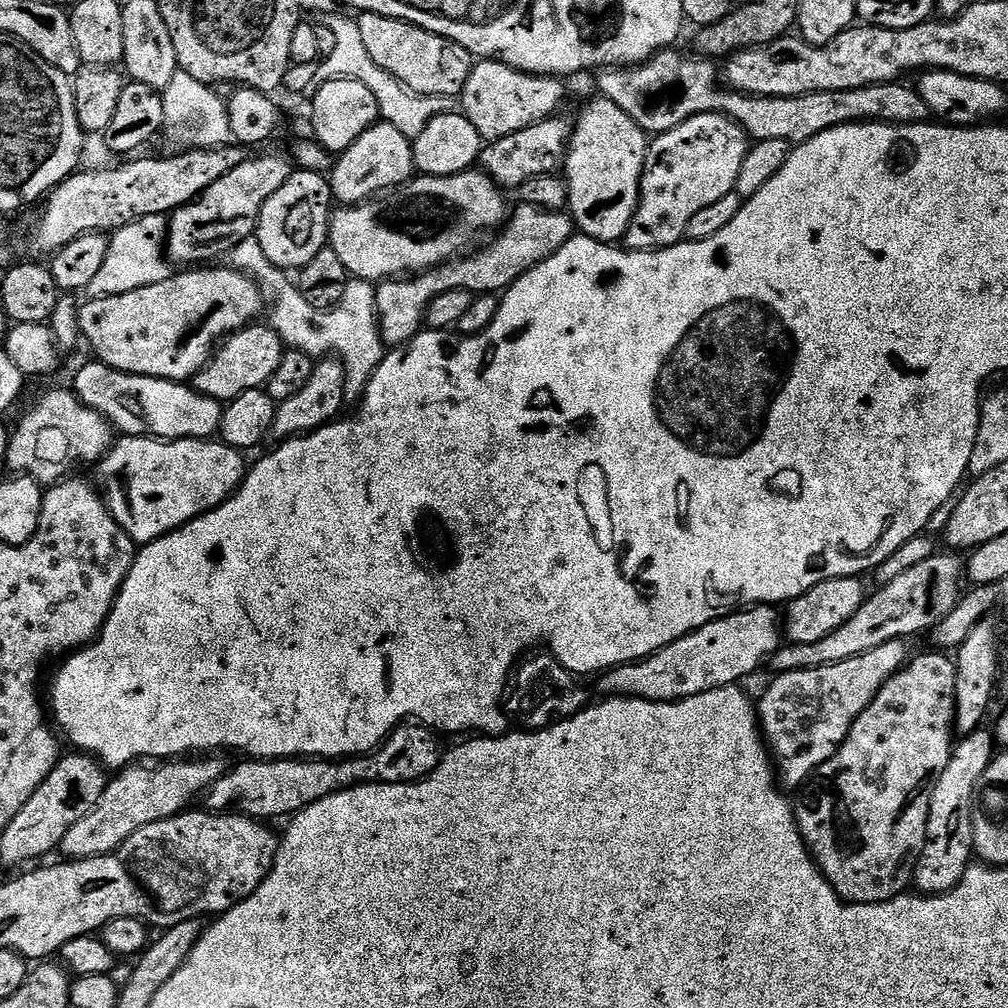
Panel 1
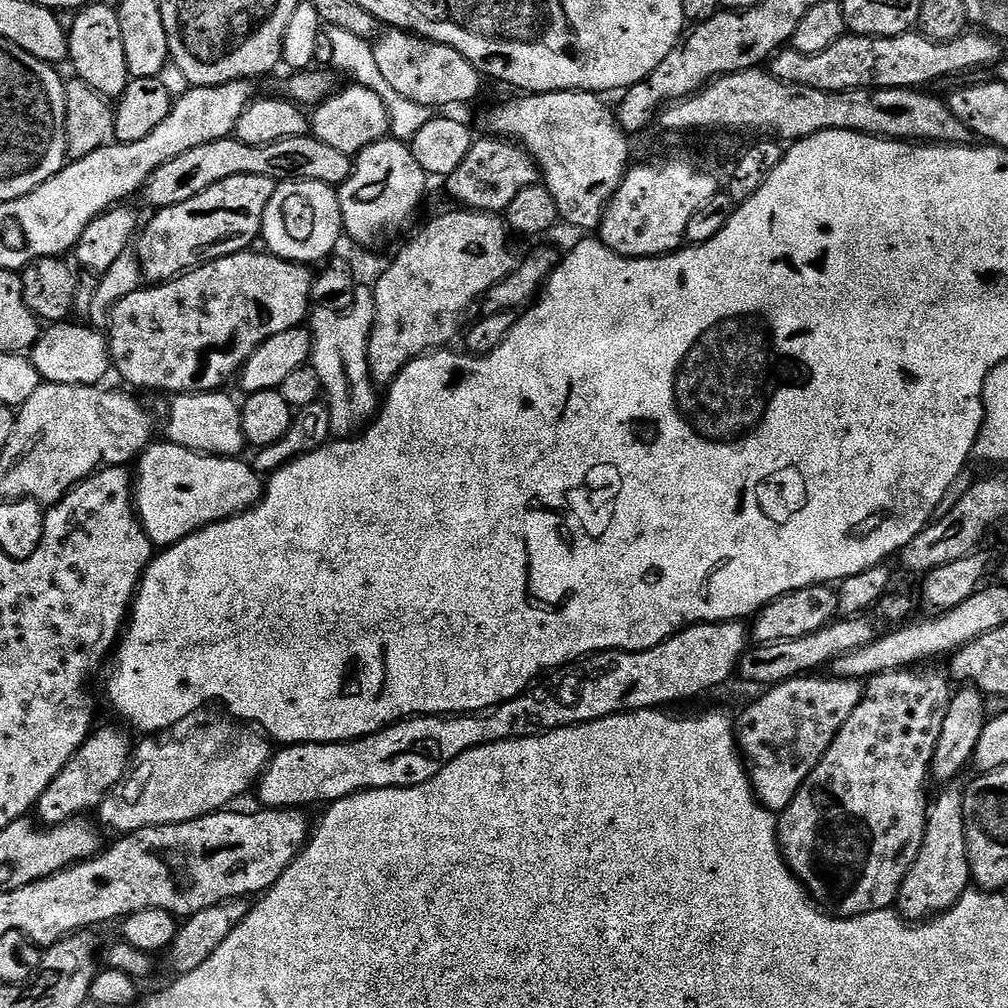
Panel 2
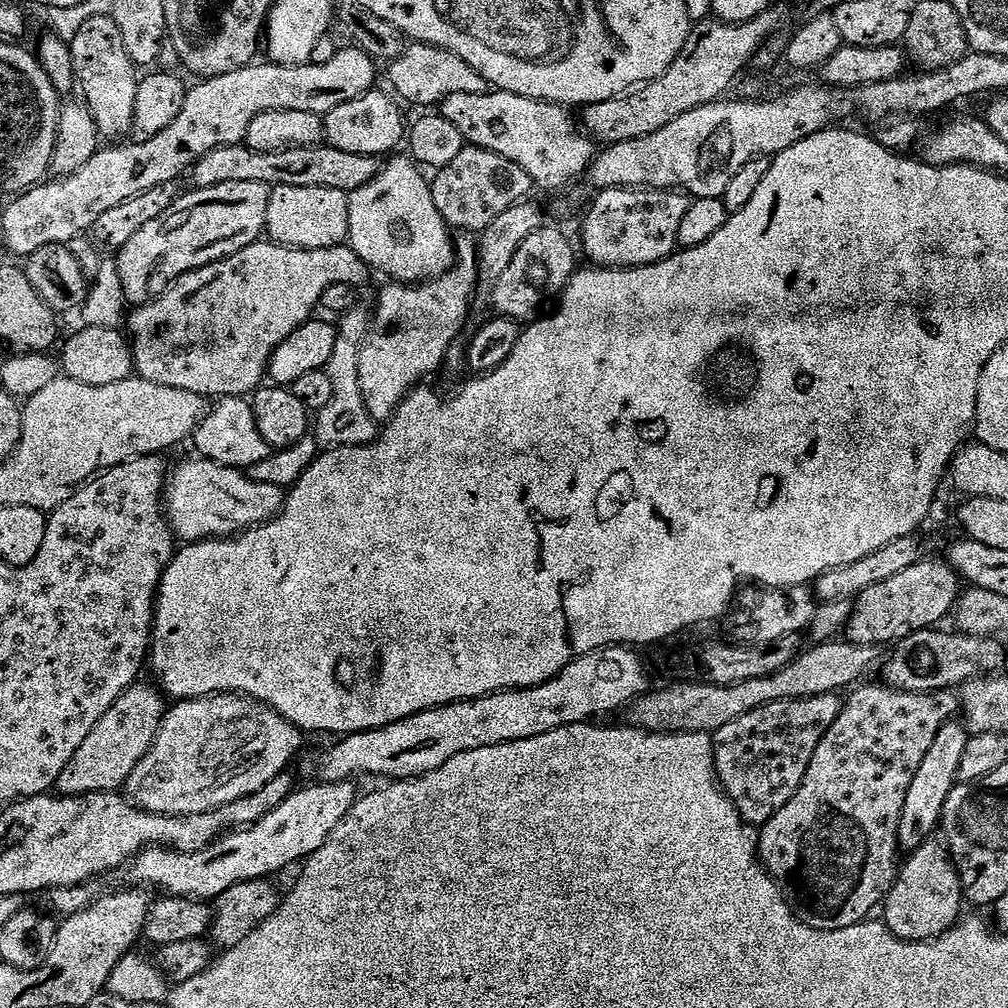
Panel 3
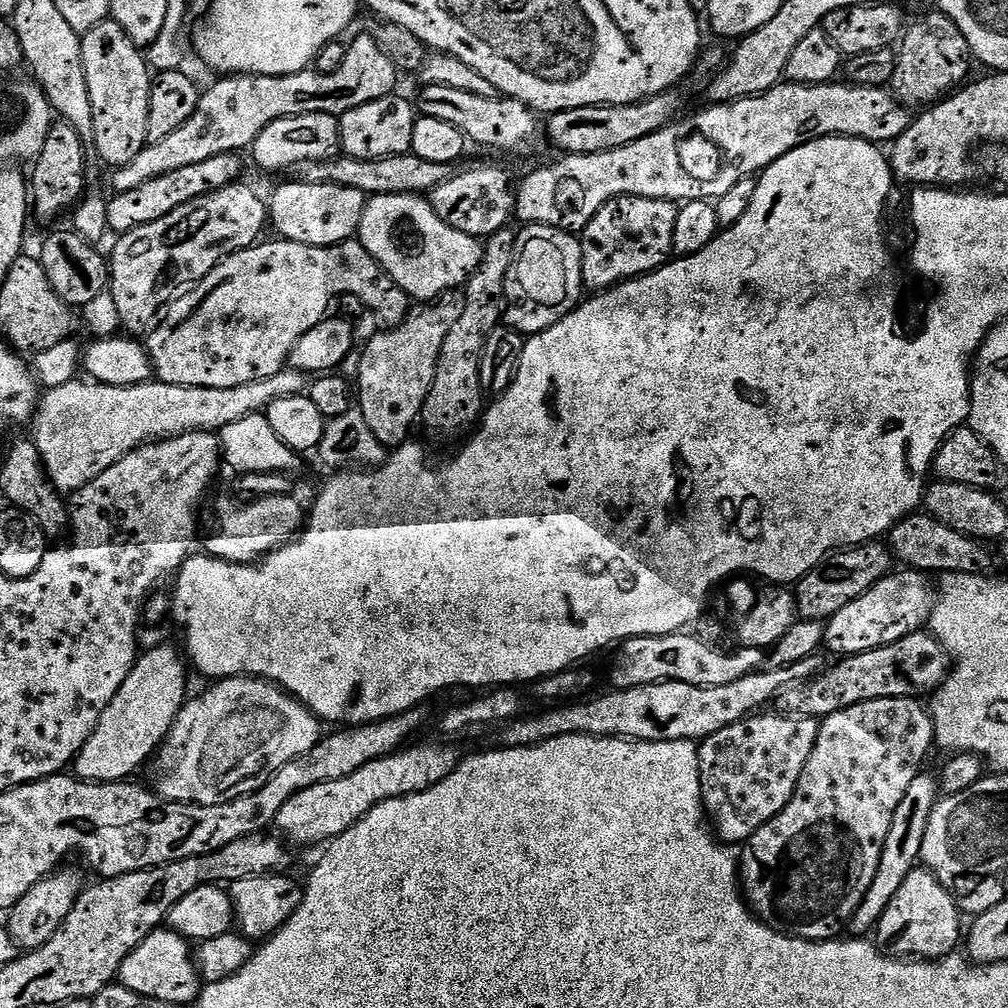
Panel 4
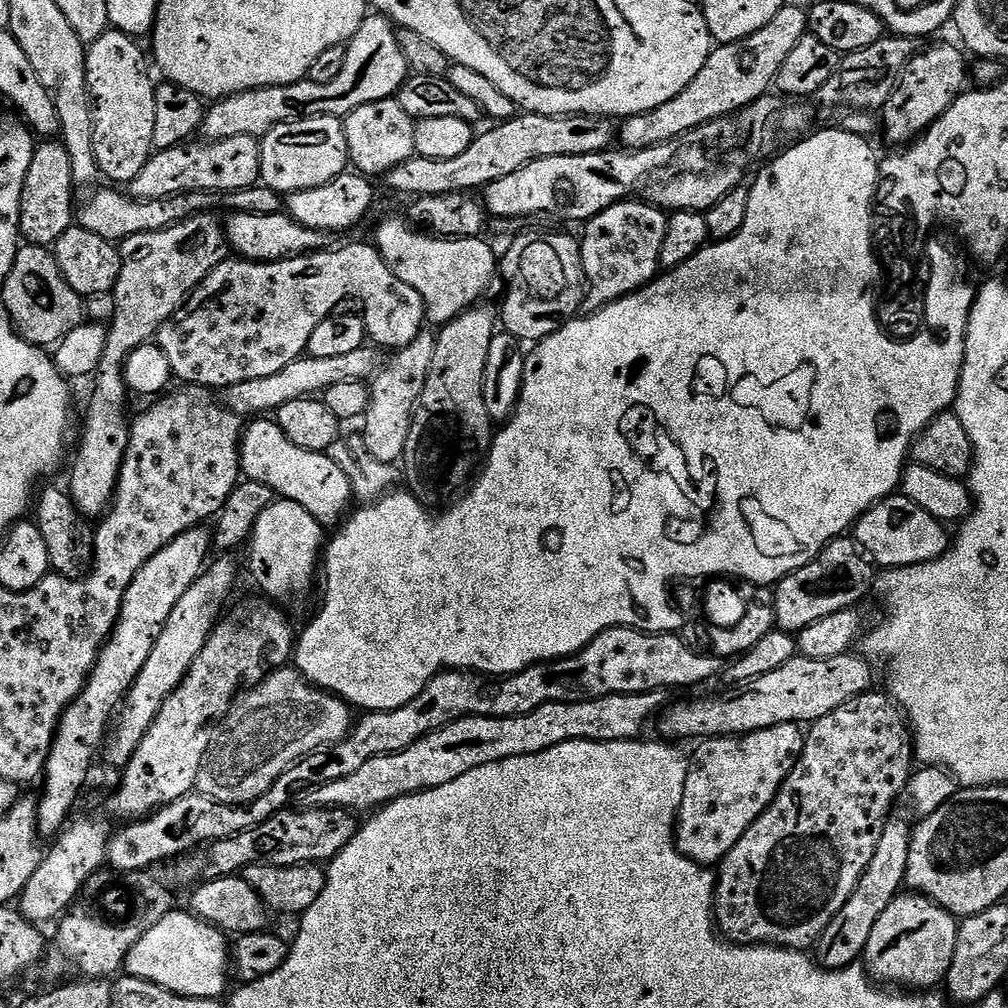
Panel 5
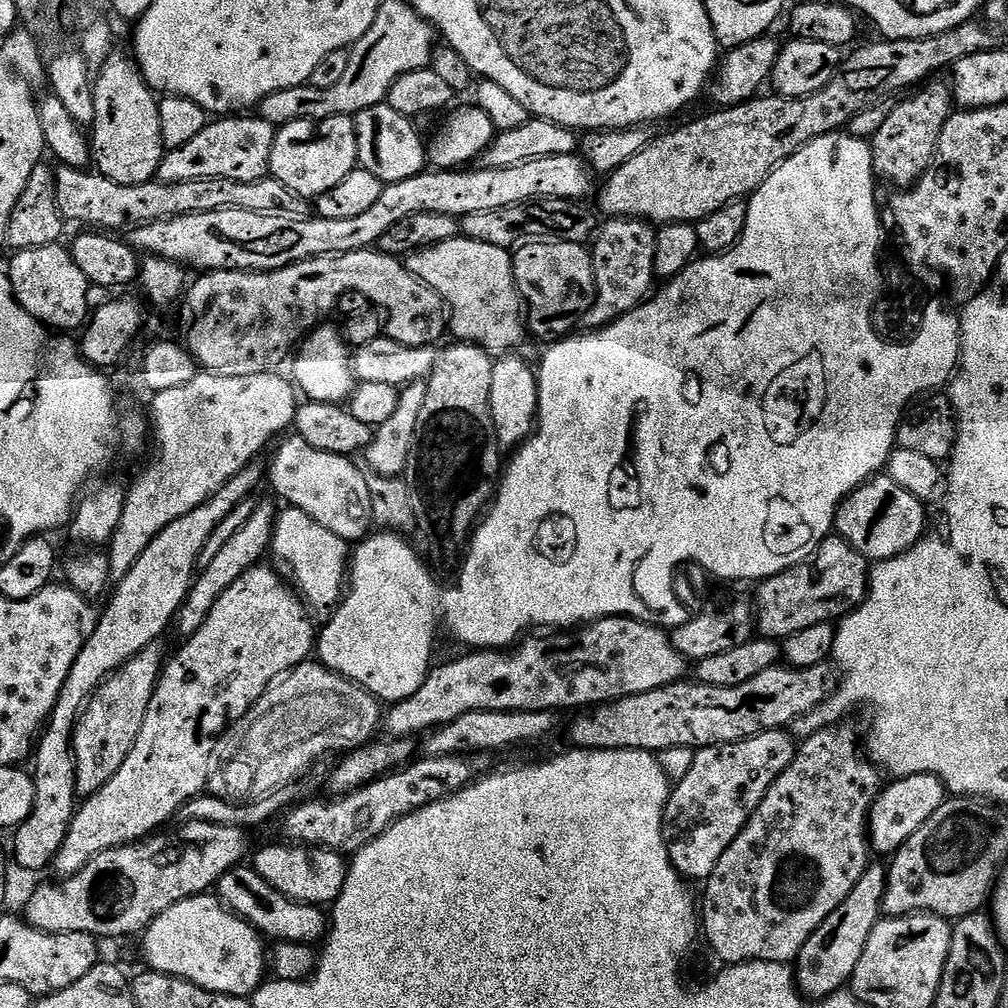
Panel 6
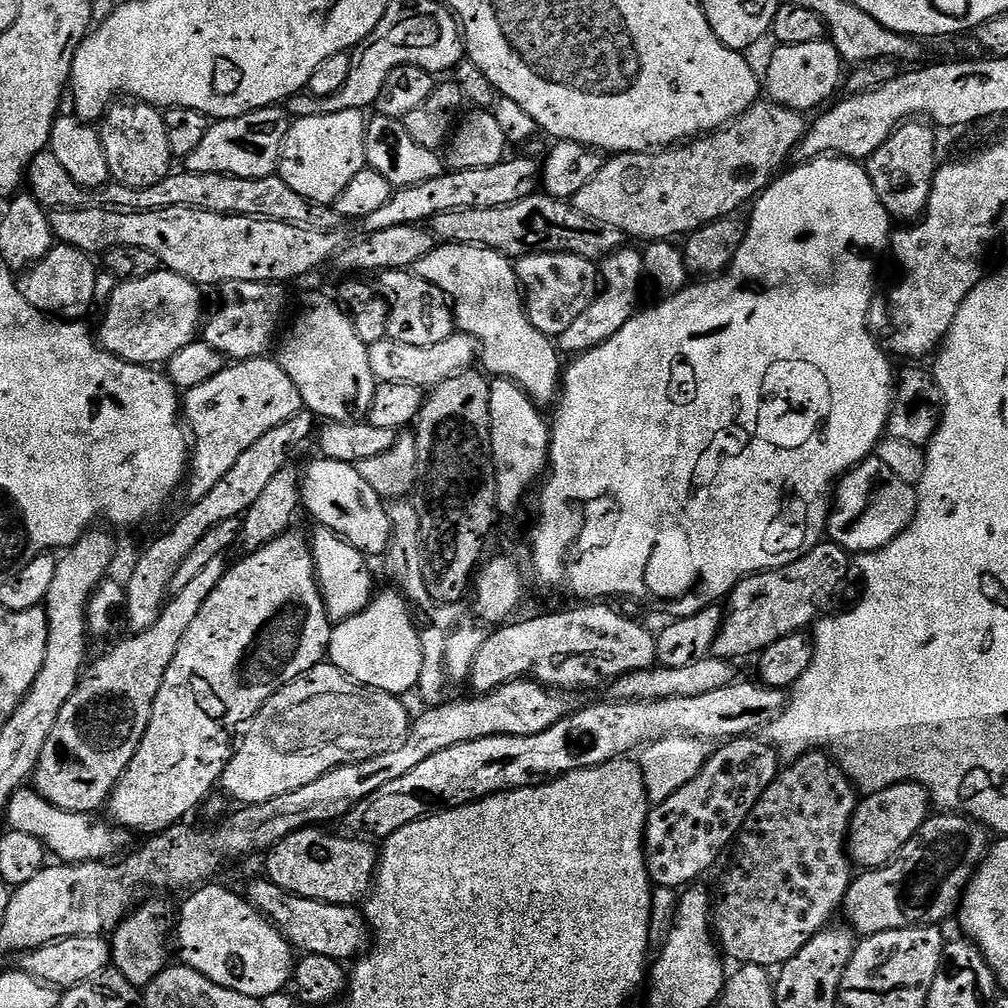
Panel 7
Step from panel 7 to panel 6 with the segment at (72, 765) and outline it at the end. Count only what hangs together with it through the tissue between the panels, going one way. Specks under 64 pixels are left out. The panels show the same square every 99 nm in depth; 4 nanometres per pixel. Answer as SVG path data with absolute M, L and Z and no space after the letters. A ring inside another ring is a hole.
M159 643L146 646L146 650L130 658L130 662L109 676L88 699L80 719L76 721L72 735L72 757L76 760L76 790L81 797L87 798L102 790L102 786L106 786L110 778L118 774L118 766L126 762L130 750L134 750L138 730L142 730L142 722L146 722L150 698L166 663L166 655L160 647Z

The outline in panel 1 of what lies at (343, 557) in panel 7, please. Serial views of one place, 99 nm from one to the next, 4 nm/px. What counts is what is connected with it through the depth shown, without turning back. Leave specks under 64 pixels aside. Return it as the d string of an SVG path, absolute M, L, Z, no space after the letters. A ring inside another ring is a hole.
M124 436L99 461L98 488L120 529L137 546L152 544L229 500L246 475L246 463L240 456L237 449L212 438L167 441Z

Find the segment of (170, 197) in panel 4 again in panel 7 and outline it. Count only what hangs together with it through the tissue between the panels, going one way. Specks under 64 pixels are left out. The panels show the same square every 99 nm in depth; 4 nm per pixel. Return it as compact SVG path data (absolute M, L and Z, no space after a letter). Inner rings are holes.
M280 106L259 108L238 118L215 121L206 130L206 138L202 138L194 154L183 157L183 167L194 174L222 174L238 178L275 176L289 123L289 113Z

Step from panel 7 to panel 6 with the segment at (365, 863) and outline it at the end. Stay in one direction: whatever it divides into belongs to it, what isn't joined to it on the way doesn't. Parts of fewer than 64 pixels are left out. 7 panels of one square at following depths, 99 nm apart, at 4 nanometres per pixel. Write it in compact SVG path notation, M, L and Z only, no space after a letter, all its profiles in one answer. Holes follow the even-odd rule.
M287 843L268 844L260 848L251 857L251 867L256 870L288 899L300 904L317 906L331 905L337 898L344 885L348 873L349 861L339 852L332 852L329 848L305 848L303 846L289 846Z

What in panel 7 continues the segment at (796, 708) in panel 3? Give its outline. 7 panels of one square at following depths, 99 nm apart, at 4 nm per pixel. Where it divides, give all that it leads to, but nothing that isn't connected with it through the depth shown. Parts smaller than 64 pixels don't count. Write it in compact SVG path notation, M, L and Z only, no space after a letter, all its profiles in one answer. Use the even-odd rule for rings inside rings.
M741 736L739 738L733 738L727 742L721 743L720 748L711 753L708 757L708 761L702 766L702 770L697 776L695 776L690 782L686 782L686 786L682 786L674 794L670 794L670 798L666 798L661 804L655 805L649 811L648 821L644 827L644 857L646 858L646 866L648 867L648 877L652 879L653 885L659 886L660 884L664 888L680 888L685 886L692 886L697 883L696 880L703 872L708 872L716 864L716 859L723 854L724 851L733 847L734 841L739 837L740 832L744 829L744 823L746 818L750 814L750 810L754 810L754 806L758 802L758 798L762 798L762 794L776 781L776 777L780 775L782 771L782 760L778 755L775 747L767 739L756 740L760 738L753 738L752 736Z

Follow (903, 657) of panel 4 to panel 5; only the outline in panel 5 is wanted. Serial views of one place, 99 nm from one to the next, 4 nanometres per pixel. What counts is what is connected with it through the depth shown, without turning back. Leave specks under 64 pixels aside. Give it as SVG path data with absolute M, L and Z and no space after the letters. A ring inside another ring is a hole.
M852 652L842 654L838 658L806 658L797 654L781 669L743 685L737 691L740 692L737 696L708 696L705 700L680 700L677 704L669 703L658 716L660 732L664 735L661 737L668 742L680 742L676 740L703 742L714 740L717 736L749 736L752 732L783 724L811 726L815 720L826 718L826 714L834 714L838 706L846 706L846 702L850 702L855 696L873 691L871 666L873 667L863 655Z

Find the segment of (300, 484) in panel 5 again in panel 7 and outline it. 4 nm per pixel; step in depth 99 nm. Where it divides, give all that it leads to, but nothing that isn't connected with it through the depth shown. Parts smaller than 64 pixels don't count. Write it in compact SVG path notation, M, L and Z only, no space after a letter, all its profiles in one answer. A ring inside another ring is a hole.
M316 458L316 461L302 472L302 504L306 512L308 508L309 514L316 519L315 523L319 527L329 528L330 531L338 533L342 539L350 541L358 551L369 557L382 555L387 550L388 544L393 543L392 523L388 517L385 501L374 490L374 486L370 486L370 482L366 482L362 474L358 474L355 464Z

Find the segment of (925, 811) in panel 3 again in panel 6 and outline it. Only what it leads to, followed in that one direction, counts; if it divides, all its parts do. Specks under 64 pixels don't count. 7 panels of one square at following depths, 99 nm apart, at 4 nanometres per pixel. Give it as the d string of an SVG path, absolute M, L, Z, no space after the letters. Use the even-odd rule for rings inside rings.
M871 863L841 906L807 940L797 956L794 970L797 987L805 997L827 999L849 985L866 948L866 938L870 938L870 931L881 919L887 885L887 867L883 863Z

